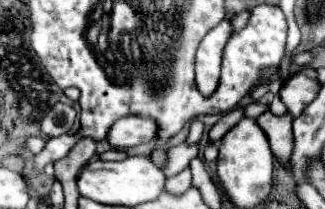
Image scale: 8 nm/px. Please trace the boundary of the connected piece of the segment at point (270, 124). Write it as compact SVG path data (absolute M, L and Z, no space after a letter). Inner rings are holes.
M267 111L261 117L257 117L257 123L267 133L275 159L281 165L287 165L293 151L293 129L291 129L293 117L289 113L285 113L283 117L277 117L271 111Z

